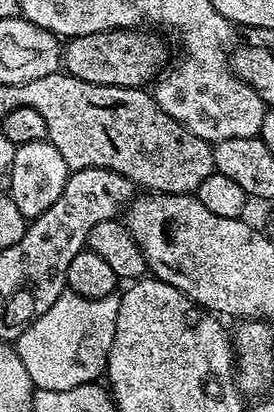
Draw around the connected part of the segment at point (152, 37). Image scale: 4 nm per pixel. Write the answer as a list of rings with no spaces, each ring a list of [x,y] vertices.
[[[143,28],[107,29],[74,37],[63,46],[62,65],[70,76],[86,83],[138,89],[159,77],[169,64],[168,49],[159,35],[159,32]]]

